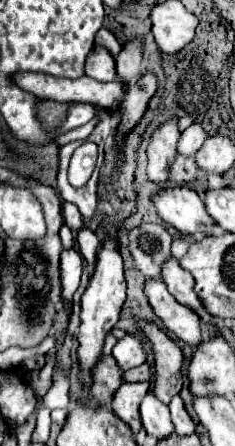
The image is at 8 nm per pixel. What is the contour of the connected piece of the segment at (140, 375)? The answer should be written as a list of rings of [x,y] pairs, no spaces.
[[[148,363],[124,373],[124,381],[148,381],[150,377],[152,377],[152,371],[150,371]]]

